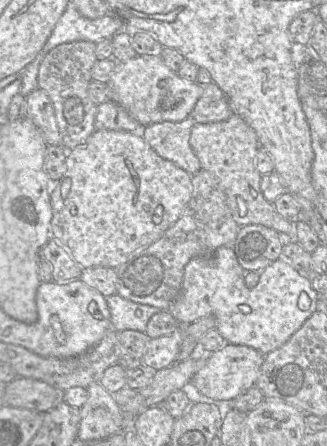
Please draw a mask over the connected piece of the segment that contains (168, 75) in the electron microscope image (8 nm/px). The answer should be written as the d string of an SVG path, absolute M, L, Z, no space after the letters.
M135 56L127 61L118 62L107 83L111 88L111 100L122 106L144 127L163 121L184 120L204 90L203 85L182 79L160 56Z

